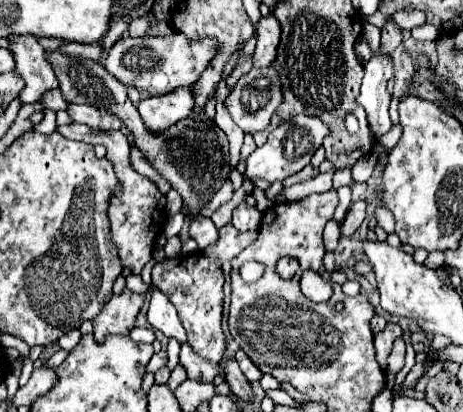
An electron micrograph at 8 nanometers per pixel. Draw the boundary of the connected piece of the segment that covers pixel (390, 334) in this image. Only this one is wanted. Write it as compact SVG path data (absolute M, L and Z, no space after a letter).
M384 329L380 333L376 333L376 339L374 339L374 347L376 347L376 359L380 363L382 369L386 369L386 359L392 351L392 341L402 337L402 329L396 329L396 331L390 331L390 329Z

